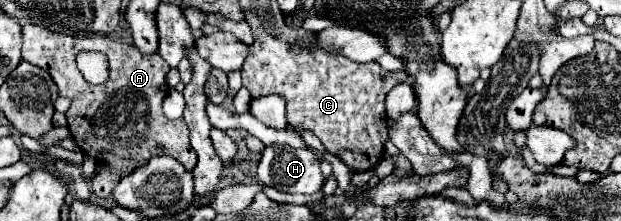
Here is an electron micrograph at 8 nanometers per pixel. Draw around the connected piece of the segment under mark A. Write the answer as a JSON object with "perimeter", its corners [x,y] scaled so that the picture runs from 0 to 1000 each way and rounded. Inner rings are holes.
{"perimeter":[[[39,113],[39,204],[35,204],[35,267],[61,294],[68,312],[74,312],[87,376],[93,385],[93,412],[100,439],[116,448],[116,511],[110,502],[110,584],[122,638],[122,656],[129,665],[132,692],[151,710],[158,729],[158,747],[164,756],[145,819],[148,864],[158,891],[177,891],[180,855],[193,828],[193,810],[200,810],[203,792],[209,792],[213,774],[219,774],[222,756],[235,747],[242,729],[242,710],[248,701],[274,701],[280,710],[287,738],[293,738],[300,756],[300,774],[309,774],[316,747],[316,692],[306,665],[306,629],[303,629],[303,575],[296,548],[271,548],[261,511],[261,457],[271,421],[267,394],[267,330],[274,321],[274,294],[254,249],[229,249],[216,204],[196,195],[196,186],[184,186],[177,167],[167,158],[148,158],[148,167],[116,167],[106,158],[100,140],[84,140],[77,122],[68,113]],[[129,231],[164,231],[174,258],[174,312],[177,312],[177,348],[171,376],[164,385],[145,385],[138,376],[138,357],[132,348],[132,330],[122,303],[122,249]]]}

